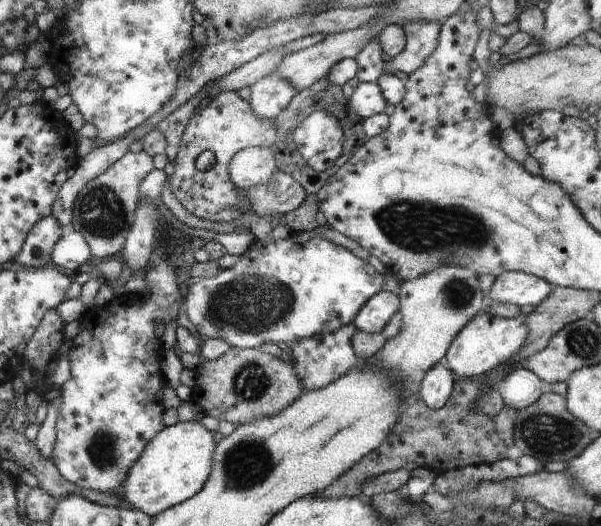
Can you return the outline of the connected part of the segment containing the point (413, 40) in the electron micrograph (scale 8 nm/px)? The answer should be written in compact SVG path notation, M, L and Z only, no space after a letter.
M410 20L401 26L409 32L404 49L385 63L385 71L404 71L413 74L430 57L438 45L441 23L438 20Z

